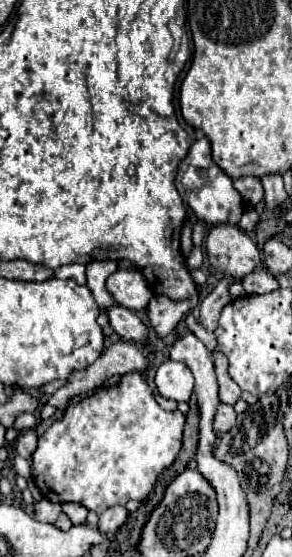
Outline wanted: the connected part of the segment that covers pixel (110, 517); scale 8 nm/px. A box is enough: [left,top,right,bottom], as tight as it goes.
[99,507,129,535]

